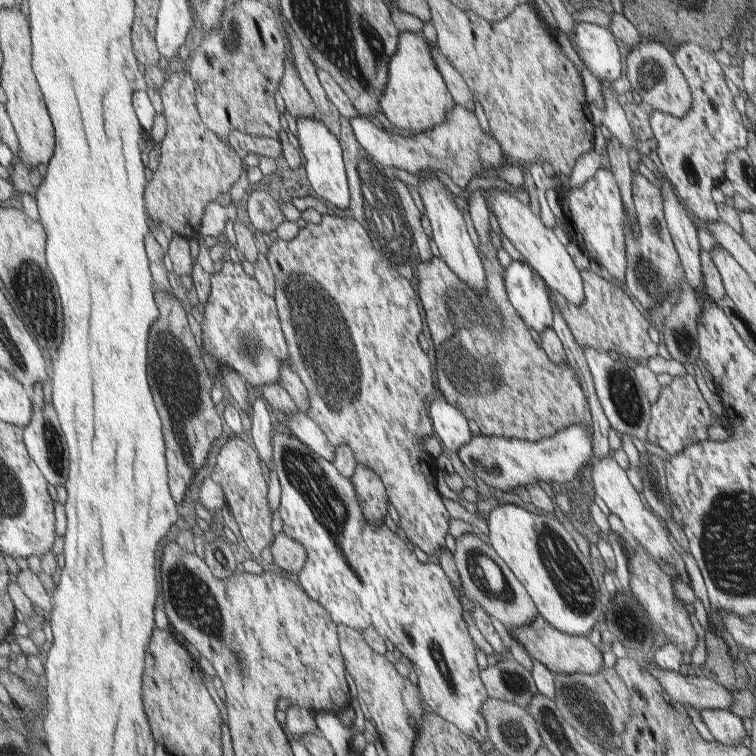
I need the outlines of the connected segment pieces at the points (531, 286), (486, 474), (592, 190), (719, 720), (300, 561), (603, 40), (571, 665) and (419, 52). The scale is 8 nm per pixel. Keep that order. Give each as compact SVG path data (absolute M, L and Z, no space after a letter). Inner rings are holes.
M511 261L503 272L505 294L509 303L539 337L552 322L547 295L547 290L550 289L533 268L521 261Z
M583 425L565 426L551 437L539 441L521 441L503 437L489 437L483 434L473 435L471 440L456 452L459 461L470 470L473 477L480 478L489 486L499 490L511 490L516 486L532 483L556 482L567 484L588 464L592 458L592 438Z
M599 168L595 174L579 187L560 191L559 204L570 229L572 239L588 260L595 260L603 266L615 280L624 282L625 251L623 244L622 200L613 172L609 168Z
M702 709L701 718L713 739L726 746L741 744L746 736L741 718L727 709Z
M277 534L272 546L270 547L273 562L283 571L291 572L297 576L297 572L305 564L305 550L299 542L293 540L292 534Z
M579 22L571 34L573 37L567 40L591 76L611 85L621 72L619 52L611 32L595 24Z
M540 615L533 620L532 624L509 630L509 636L517 646L526 651L530 658L541 662L552 674L557 672L573 674L576 672L593 675L600 672L603 666L602 654L589 643L586 636L563 634L550 626Z
M402 32L399 34L397 50L390 57L386 84L381 99L381 111L392 126L412 132L425 132L445 120L445 114L452 110L454 101L440 76L435 58L432 56L432 46L421 33Z

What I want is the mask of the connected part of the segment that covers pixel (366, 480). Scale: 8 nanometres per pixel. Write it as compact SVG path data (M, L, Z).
M356 463L353 476L349 478L357 492L359 506L363 510L363 516L369 520L369 524L383 524L385 518L388 496L381 478L369 468Z

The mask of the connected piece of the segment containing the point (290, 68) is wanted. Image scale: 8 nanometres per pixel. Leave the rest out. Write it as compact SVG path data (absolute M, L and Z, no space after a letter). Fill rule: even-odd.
M286 62L286 72L280 83L280 94L285 103L285 110L293 119L300 117L313 119L317 116L315 106L307 95L294 64Z

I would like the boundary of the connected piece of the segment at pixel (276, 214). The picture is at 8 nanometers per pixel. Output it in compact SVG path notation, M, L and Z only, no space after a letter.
M252 188L249 191L246 206L242 212L248 214L252 226L264 233L275 231L279 223L286 220L279 209L278 199L273 199L262 189L255 191Z

